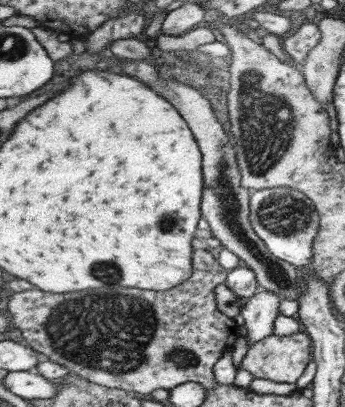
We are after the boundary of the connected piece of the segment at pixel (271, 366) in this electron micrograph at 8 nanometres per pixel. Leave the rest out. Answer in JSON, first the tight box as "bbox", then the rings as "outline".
{"bbox":[238,330,311,384],"outline":[[[300,330],[292,335],[270,334],[248,347],[238,369],[244,369],[256,379],[267,379],[274,383],[293,384],[311,361],[311,339]]]}

